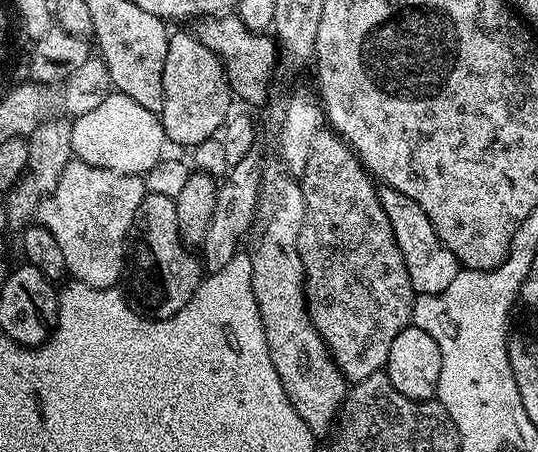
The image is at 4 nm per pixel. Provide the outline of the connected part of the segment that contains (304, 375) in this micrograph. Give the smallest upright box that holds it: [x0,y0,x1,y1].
[251,173,347,436]

